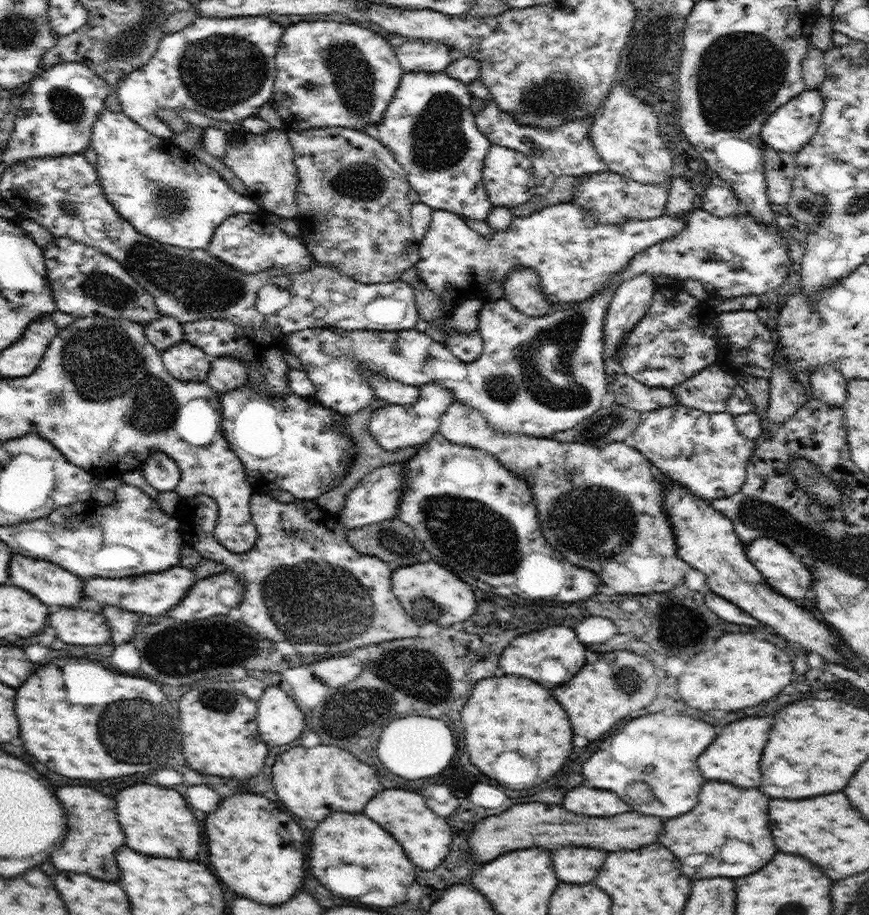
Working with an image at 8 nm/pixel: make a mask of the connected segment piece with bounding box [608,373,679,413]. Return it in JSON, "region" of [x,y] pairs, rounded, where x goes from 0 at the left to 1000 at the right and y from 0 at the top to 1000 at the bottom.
{"region":[[[720,408],[702,409],[700,426],[705,428],[712,442],[739,451],[781,439],[771,425],[739,420]]]}

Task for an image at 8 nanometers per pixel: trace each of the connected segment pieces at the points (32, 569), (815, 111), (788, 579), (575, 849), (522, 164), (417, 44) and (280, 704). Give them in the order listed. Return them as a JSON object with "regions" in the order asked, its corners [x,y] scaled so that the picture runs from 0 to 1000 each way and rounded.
{"regions":[[[[14,608],[12,634],[39,651],[44,651],[53,662],[67,660],[87,664],[94,658],[96,634],[93,630],[67,621],[53,612],[35,612],[30,608]]],[[[925,97],[918,105],[894,118],[878,136],[876,152],[879,157],[898,166],[918,166],[940,143],[948,120],[947,105],[940,98]]],[[[872,587],[857,600],[862,613],[893,647],[909,656],[923,654],[932,657],[936,626],[913,608],[908,599],[890,588]]],[[[649,923],[638,929],[635,940],[644,965],[672,966],[684,962],[697,940],[694,927]]],[[[566,157],[557,174],[555,192],[562,217],[567,225],[591,228],[598,223],[608,222],[618,212],[611,175],[588,162]]],[[[484,42],[470,43],[455,52],[455,60],[464,79],[506,79],[522,64],[517,48]]],[[[306,750],[296,774],[296,797],[308,815],[331,813],[348,802],[350,780],[326,752]]]]}

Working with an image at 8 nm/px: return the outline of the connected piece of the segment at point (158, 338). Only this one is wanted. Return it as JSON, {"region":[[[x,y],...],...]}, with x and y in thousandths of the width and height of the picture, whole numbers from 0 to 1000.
{"region":[[[185,345],[166,356],[168,369],[183,383],[191,383],[213,372],[211,353],[196,345]]]}

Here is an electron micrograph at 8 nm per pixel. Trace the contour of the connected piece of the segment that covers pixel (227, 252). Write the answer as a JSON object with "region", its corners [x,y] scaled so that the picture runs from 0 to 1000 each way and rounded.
{"region":[[[269,234],[251,246],[238,271],[239,278],[252,282],[273,295],[283,299],[295,299],[307,293],[325,293],[333,299],[354,295],[360,290],[360,282],[345,258],[334,259],[313,243],[298,235]]]}

